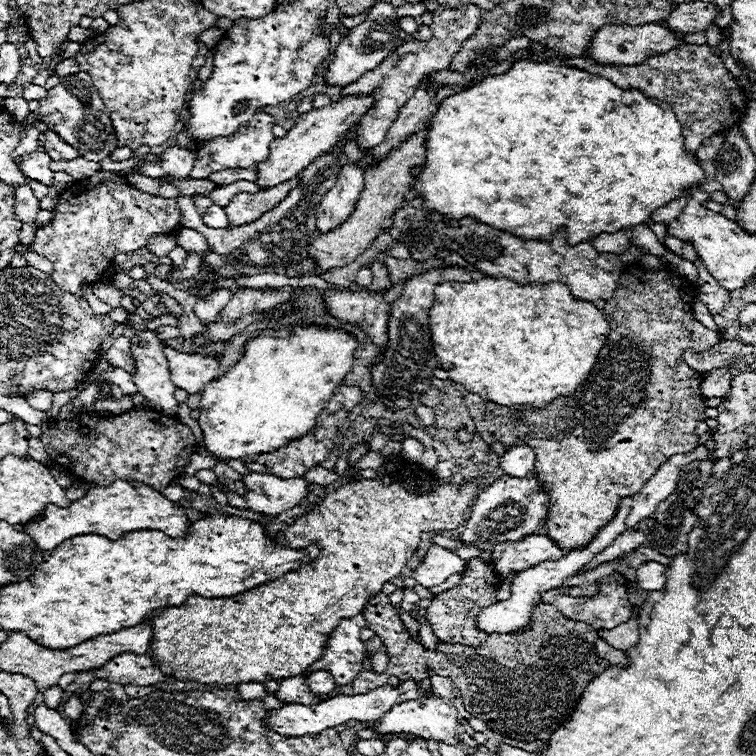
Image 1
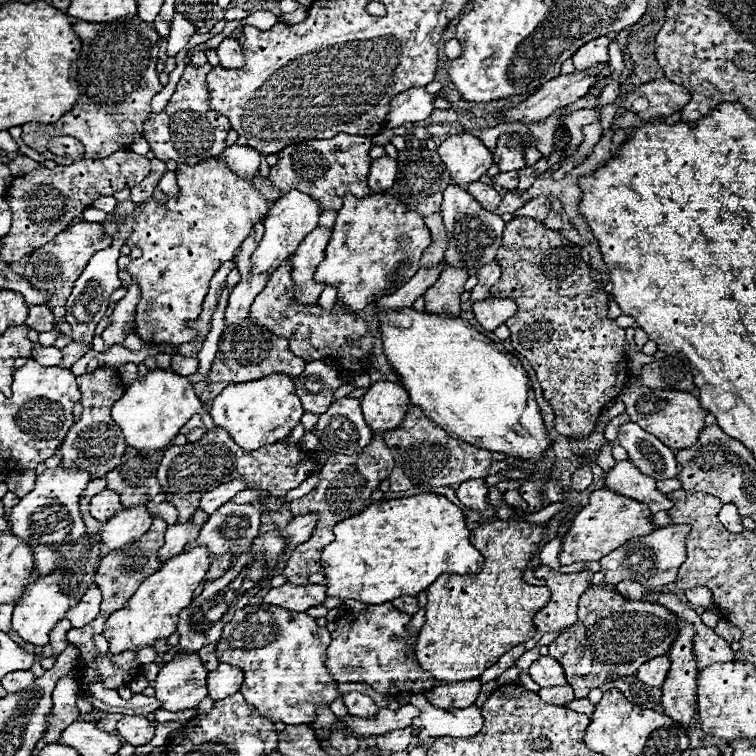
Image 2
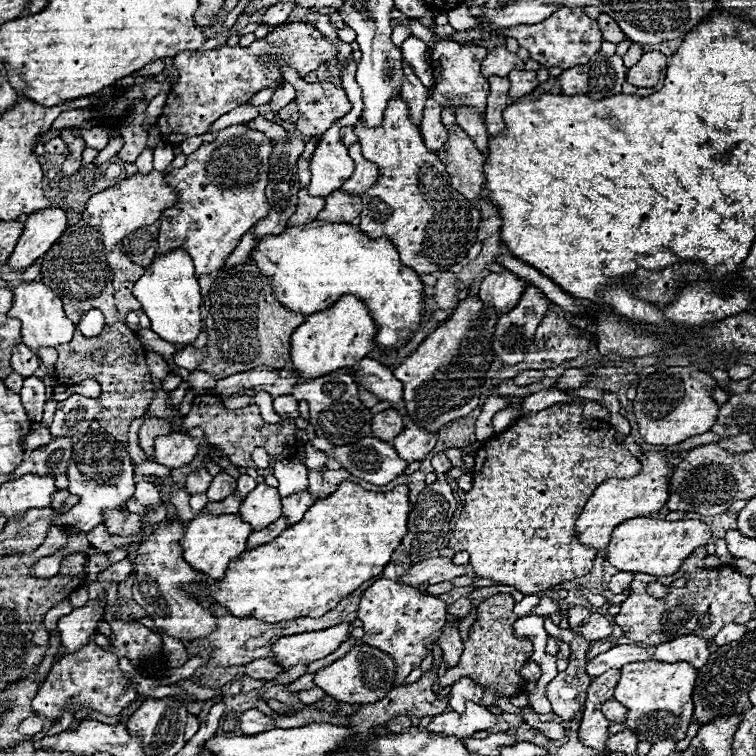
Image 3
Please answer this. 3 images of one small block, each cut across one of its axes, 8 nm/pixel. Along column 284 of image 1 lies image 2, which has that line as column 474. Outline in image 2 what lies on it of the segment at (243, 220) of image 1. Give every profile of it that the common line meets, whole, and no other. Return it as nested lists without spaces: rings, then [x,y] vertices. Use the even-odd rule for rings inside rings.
[[[474,182],[474,184],[470,184],[468,186],[468,192],[486,208],[486,210],[496,210],[498,206],[500,206],[500,202],[502,202],[502,196],[492,188],[492,186],[488,186],[488,184],[484,184],[484,182]]]

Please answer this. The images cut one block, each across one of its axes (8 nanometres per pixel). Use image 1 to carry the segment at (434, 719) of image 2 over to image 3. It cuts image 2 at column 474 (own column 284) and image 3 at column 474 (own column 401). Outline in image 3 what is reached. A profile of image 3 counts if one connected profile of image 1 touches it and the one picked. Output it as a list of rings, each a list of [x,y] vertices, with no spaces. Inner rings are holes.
[[[460,678],[460,680],[454,682],[454,686],[452,686],[448,706],[450,706],[452,710],[462,712],[466,702],[478,702],[478,704],[480,704],[480,702],[482,702],[482,696],[484,696],[484,690],[482,690],[472,678]]]

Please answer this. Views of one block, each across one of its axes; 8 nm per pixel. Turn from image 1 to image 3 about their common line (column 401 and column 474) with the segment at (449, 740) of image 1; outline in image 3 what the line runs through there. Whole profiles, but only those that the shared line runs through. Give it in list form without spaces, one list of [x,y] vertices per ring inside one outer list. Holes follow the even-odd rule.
[[[474,702],[466,704],[466,712],[444,712],[432,718],[432,722],[426,726],[430,734],[450,734],[456,738],[470,738],[474,732],[488,730],[496,724],[496,716],[488,712],[484,706],[478,706]]]

